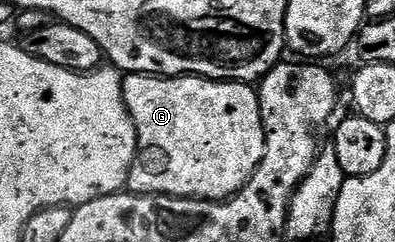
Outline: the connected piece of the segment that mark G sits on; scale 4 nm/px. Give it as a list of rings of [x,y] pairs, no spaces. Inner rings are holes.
[[[127,74],[123,80],[123,95],[129,108],[129,116],[133,116],[137,128],[137,150],[133,160],[133,168],[129,168],[126,189],[133,194],[154,194],[164,198],[200,198],[206,202],[222,202],[225,198],[233,198],[245,188],[247,181],[255,174],[257,164],[265,156],[267,134],[263,130],[263,121],[259,111],[259,95],[254,85],[245,82],[221,82],[214,78],[199,78],[196,74],[188,74],[177,78],[156,76],[154,74]]]

